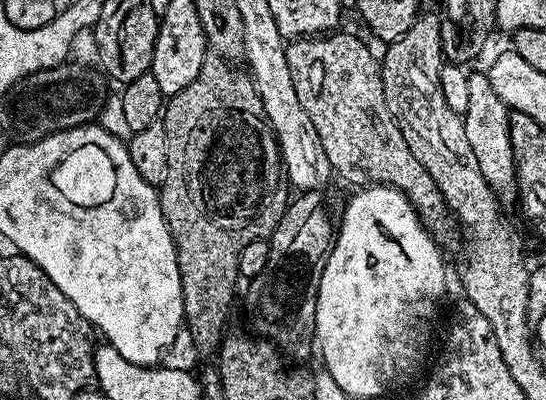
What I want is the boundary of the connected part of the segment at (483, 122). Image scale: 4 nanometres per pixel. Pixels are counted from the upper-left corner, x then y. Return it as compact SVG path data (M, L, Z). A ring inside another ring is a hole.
M469 72L466 79L469 99L466 102L466 111L463 113L466 139L470 147L474 147L474 156L478 158L478 167L482 167L482 175L486 183L495 191L501 202L515 202L518 197L516 188L516 164L514 151L510 143L510 127L508 119L510 110L508 104L498 99L498 91L494 91L494 83L490 83L487 72Z

